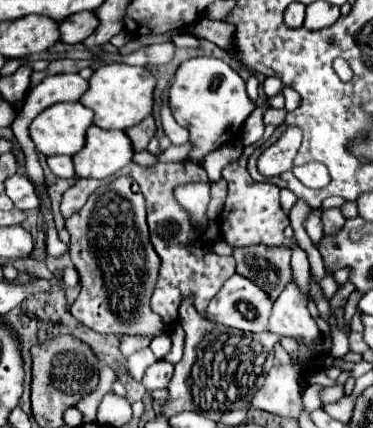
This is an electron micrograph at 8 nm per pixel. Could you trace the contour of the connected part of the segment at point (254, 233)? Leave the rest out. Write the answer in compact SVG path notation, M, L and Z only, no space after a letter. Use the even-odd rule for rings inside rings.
M270 108L264 114L264 124L266 124L266 132L264 138L254 144L254 146L246 146L242 156L236 162L230 162L224 170L222 170L222 178L226 180L228 190L224 204L224 210L220 214L220 226L222 226L222 234L228 242L232 242L234 248L238 246L252 246L252 244L266 244L266 246L288 246L292 248L296 244L294 238L284 238L284 228L290 224L288 216L282 212L280 208L280 188L274 184L258 184L250 178L248 170L246 170L246 162L252 156L252 150L256 150L256 146L264 144L266 138L272 136L272 132L284 124L286 118L286 110L278 110L278 108Z

